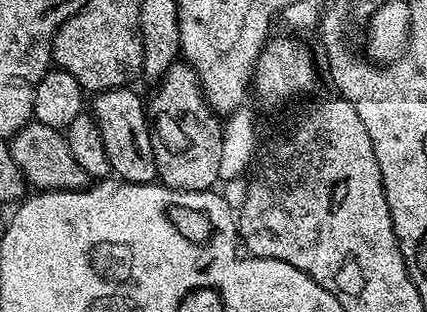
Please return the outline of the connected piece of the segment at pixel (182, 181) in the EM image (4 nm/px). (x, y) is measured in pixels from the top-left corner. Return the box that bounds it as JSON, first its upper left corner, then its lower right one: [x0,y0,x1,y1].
[146,60,223,190]

